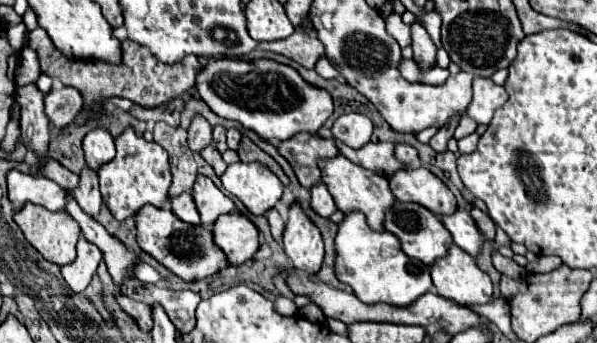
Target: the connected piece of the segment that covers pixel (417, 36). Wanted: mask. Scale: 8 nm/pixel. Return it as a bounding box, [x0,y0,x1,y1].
[410,17,436,69]

